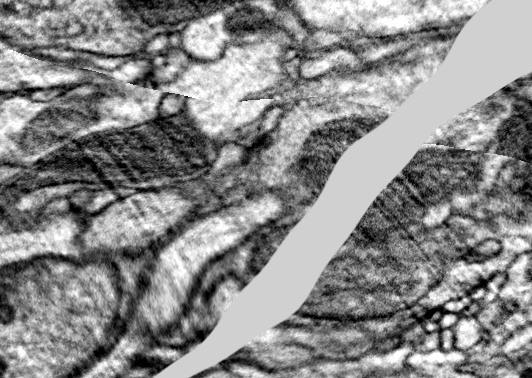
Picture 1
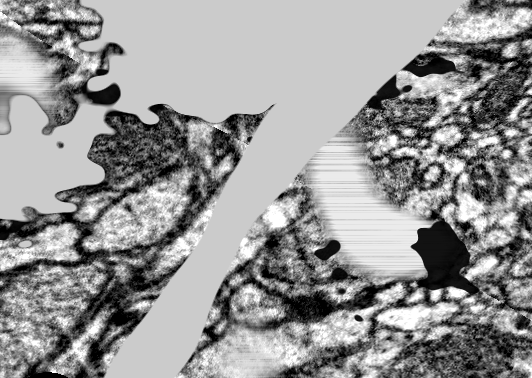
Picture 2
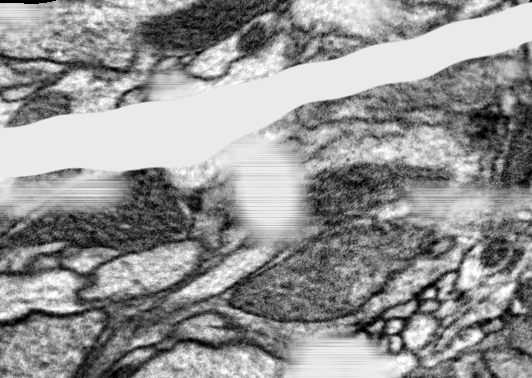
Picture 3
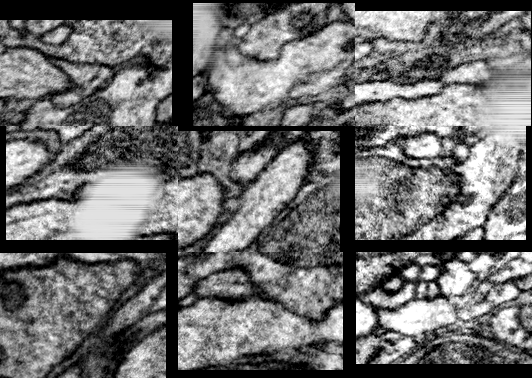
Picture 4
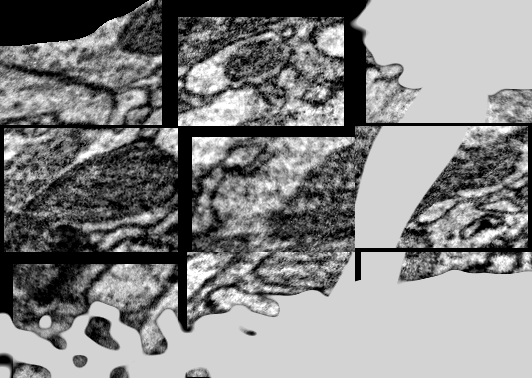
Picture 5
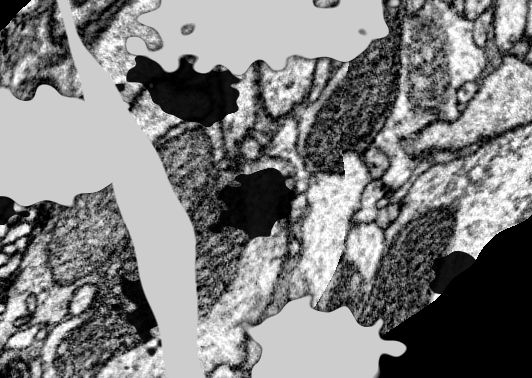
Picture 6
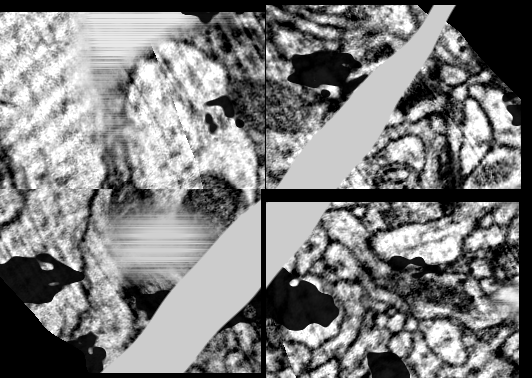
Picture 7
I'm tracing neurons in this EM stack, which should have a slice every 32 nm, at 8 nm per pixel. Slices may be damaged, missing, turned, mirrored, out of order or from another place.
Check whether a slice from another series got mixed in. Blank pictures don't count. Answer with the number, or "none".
7

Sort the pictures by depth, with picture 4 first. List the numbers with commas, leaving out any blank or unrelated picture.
4, 3, 2, 1, 6, 5

